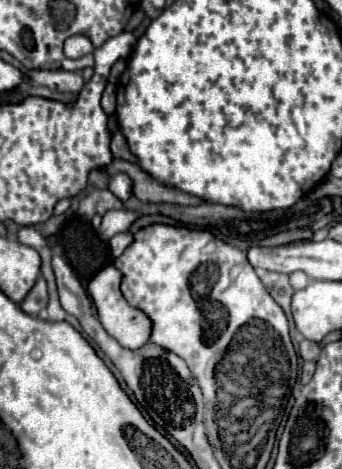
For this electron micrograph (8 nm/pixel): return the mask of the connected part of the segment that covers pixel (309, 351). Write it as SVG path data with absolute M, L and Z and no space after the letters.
M301 341L299 343L299 355L305 361L315 361L319 353L321 353L321 347L317 343L313 343L313 341Z

